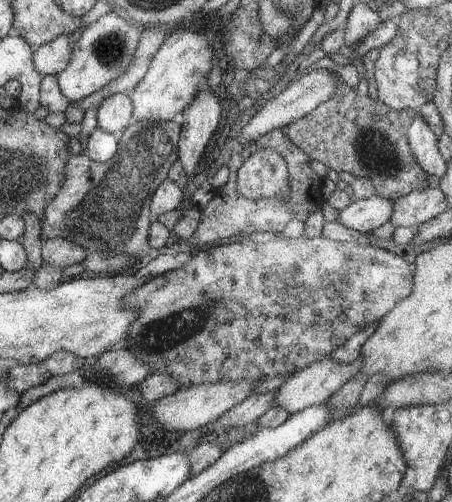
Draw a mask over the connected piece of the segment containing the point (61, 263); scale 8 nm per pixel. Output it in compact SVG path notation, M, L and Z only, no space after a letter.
M61 237L61 239L46 239L43 241L43 263L53 265L57 269L65 269L74 264L84 262L88 253L83 247L77 247L73 241Z

